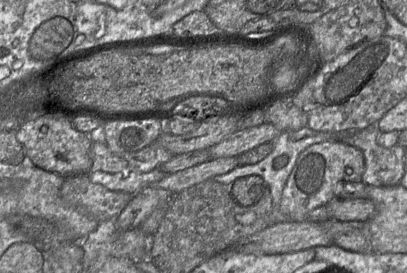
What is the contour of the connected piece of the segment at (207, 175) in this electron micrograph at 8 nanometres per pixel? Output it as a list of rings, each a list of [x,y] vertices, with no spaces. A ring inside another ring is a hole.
[[[237,157],[210,159],[176,173],[166,174],[163,179],[149,186],[165,189],[171,193],[179,193],[217,175],[228,173],[237,166]]]

